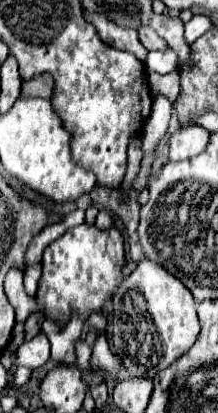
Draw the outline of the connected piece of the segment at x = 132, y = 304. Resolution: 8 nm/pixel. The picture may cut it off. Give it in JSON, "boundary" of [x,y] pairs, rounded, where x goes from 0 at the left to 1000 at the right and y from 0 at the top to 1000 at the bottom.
{"boundary":[[[651,627],[578,680],[523,705],[505,826],[560,864],[596,913],[706,913],[844,860],[917,806],[881,709],[761,651]]]}

